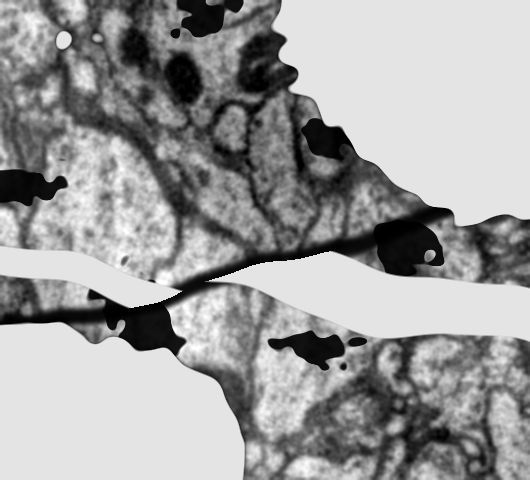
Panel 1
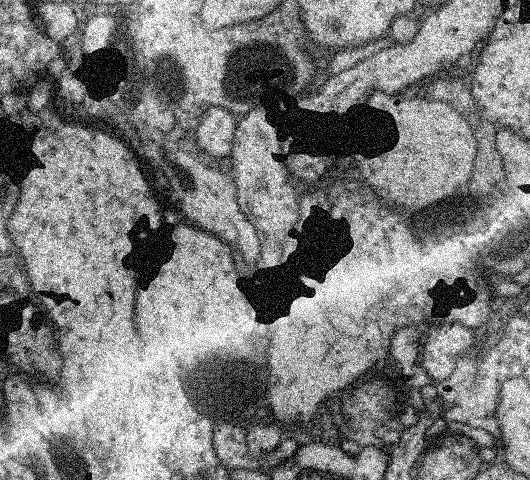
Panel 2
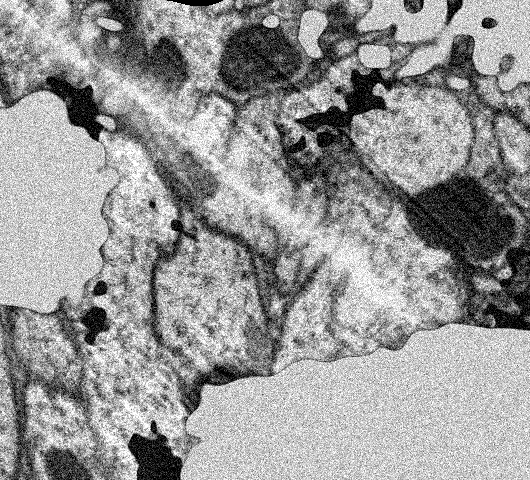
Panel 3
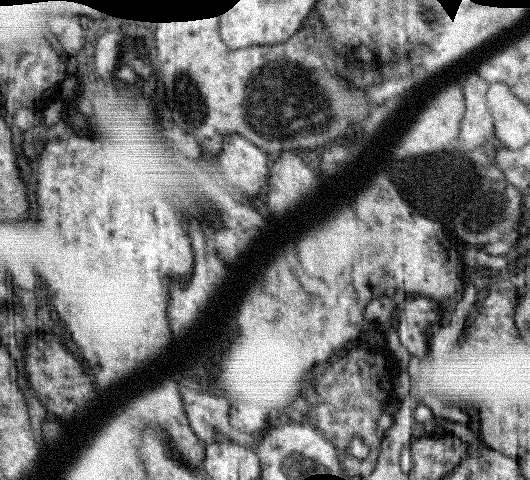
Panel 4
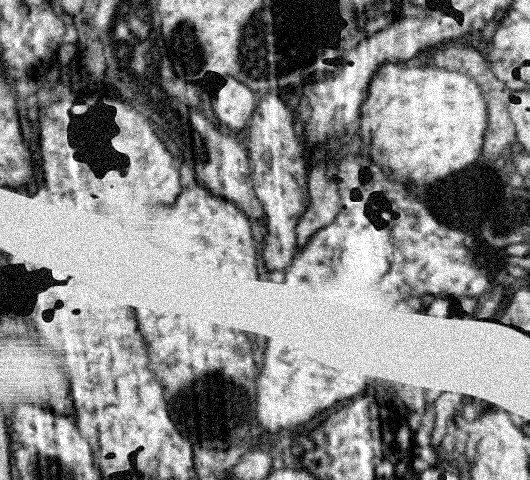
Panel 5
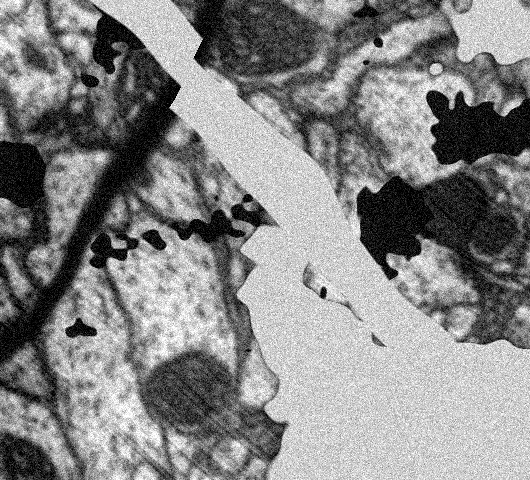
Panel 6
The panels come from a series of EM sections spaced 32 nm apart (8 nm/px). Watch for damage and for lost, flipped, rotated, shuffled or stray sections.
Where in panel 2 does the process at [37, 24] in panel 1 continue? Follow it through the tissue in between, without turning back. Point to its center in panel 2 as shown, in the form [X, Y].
[12, 48]

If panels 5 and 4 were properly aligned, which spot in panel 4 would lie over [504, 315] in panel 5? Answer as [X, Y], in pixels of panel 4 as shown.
[479, 320]

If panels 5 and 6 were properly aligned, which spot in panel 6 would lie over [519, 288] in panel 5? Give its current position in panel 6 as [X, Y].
[518, 301]

